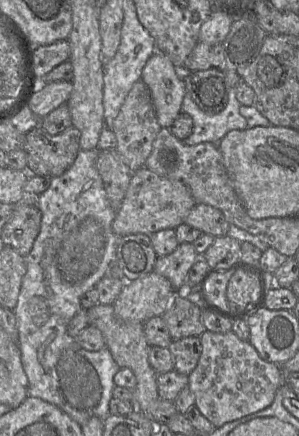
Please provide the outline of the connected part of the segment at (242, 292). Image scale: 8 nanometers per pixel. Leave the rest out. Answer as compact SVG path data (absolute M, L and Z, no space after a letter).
M244 270L235 271L228 282L226 296L233 309L250 310L260 299L257 278Z

